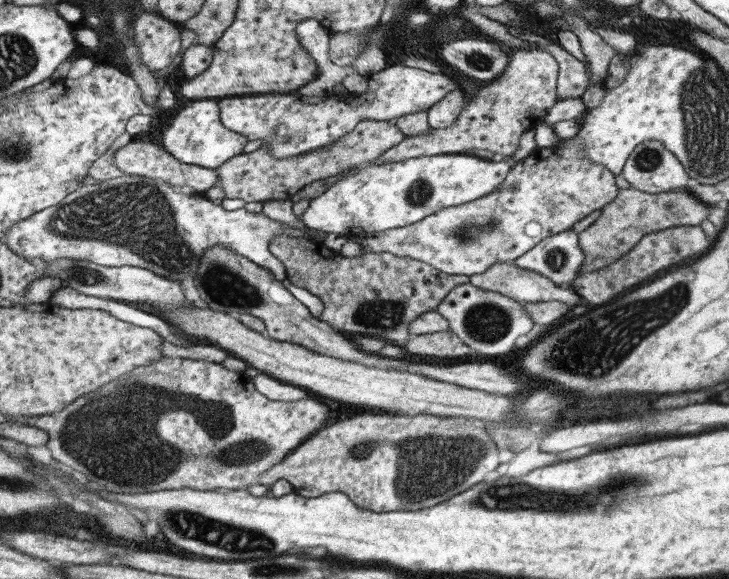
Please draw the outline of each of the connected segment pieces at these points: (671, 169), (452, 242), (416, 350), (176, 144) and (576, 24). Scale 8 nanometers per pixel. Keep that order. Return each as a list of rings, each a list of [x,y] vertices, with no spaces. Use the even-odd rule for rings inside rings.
[[[656,140],[636,144],[620,173],[633,189],[651,194],[683,190],[691,183],[677,157]]]
[[[574,137],[565,139],[562,145],[551,148],[529,147],[523,158],[510,167],[504,181],[493,192],[459,206],[448,206],[430,214],[409,226],[384,230],[383,232],[357,233],[340,236],[327,233],[321,242],[327,249],[341,252],[345,241],[353,241],[367,246],[371,253],[391,253],[398,257],[409,257],[424,262],[445,274],[462,274],[470,277],[481,274],[495,263],[512,262],[540,240],[553,236],[581,220],[593,210],[599,210],[611,202],[617,194],[615,175],[602,164],[594,163],[586,157],[586,150],[581,145],[574,145]]]
[[[437,332],[416,335],[403,346],[405,354],[423,358],[459,358],[469,356],[471,349],[463,344],[453,332]],[[407,352],[407,353],[406,353]]]
[[[217,99],[189,100],[160,131],[160,146],[183,164],[215,169],[238,155],[248,141],[242,134],[227,130],[219,120]]]
[[[563,12],[561,18],[565,19],[571,25],[570,31],[577,36],[582,53],[590,64],[591,73],[588,77],[588,86],[583,91],[587,92],[591,83],[603,82],[606,77],[609,61],[612,56],[615,56],[616,51],[607,45],[595,31],[590,31],[587,28],[588,23],[583,21],[581,17],[577,17],[573,13]]]

